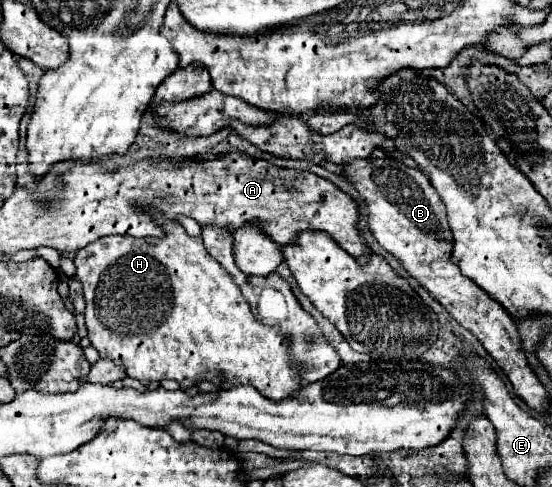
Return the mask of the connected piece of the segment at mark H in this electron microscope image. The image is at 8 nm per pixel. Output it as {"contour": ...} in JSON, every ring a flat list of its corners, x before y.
{"contour":[[154,210,152,214,164,228,164,238,106,236,76,252,74,264,86,298,88,338,100,356,122,364,126,376,136,378,144,386,168,378,176,380,182,388,190,388,208,380,218,388,250,384,274,402,298,396,304,380,300,368,292,362,288,338,282,336,280,328,264,326,256,320,242,290,206,252,202,238,190,238,178,222,168,222]]}

